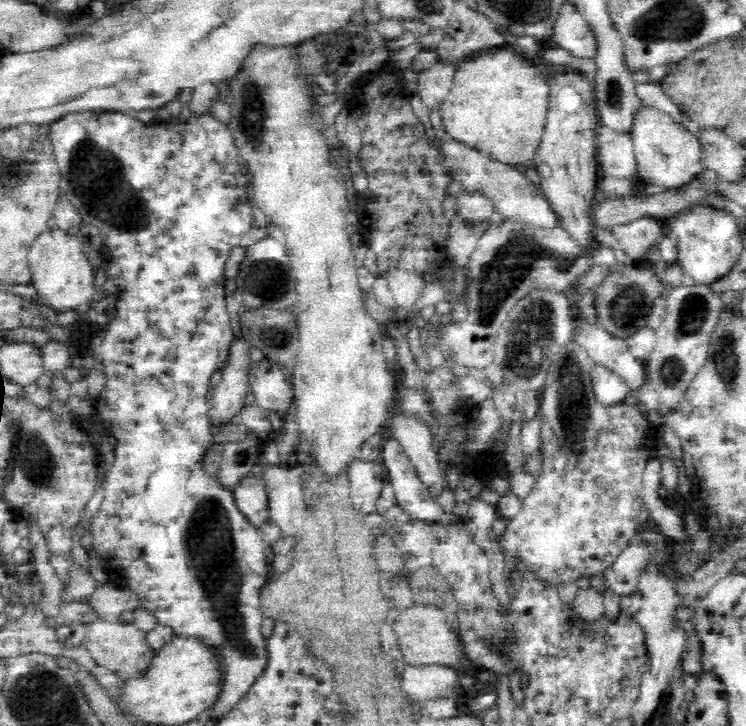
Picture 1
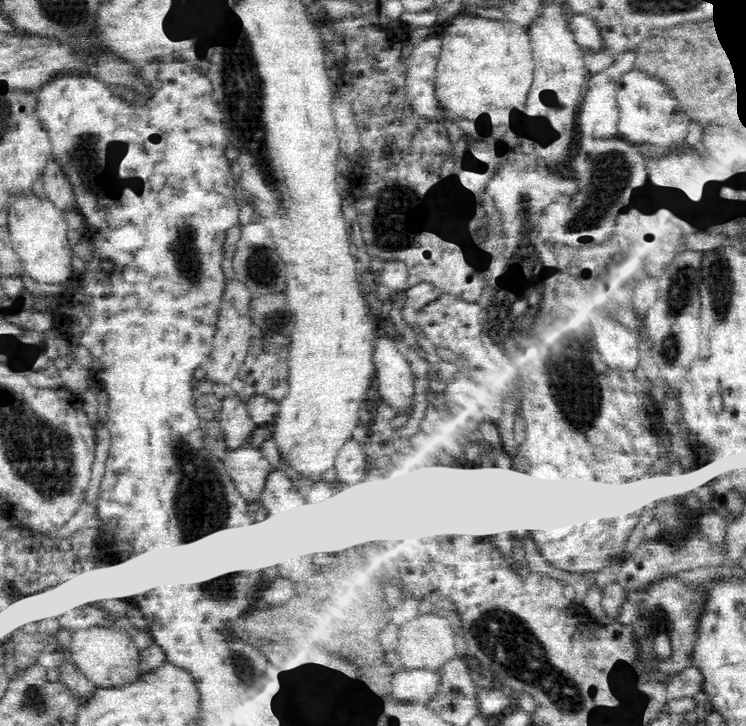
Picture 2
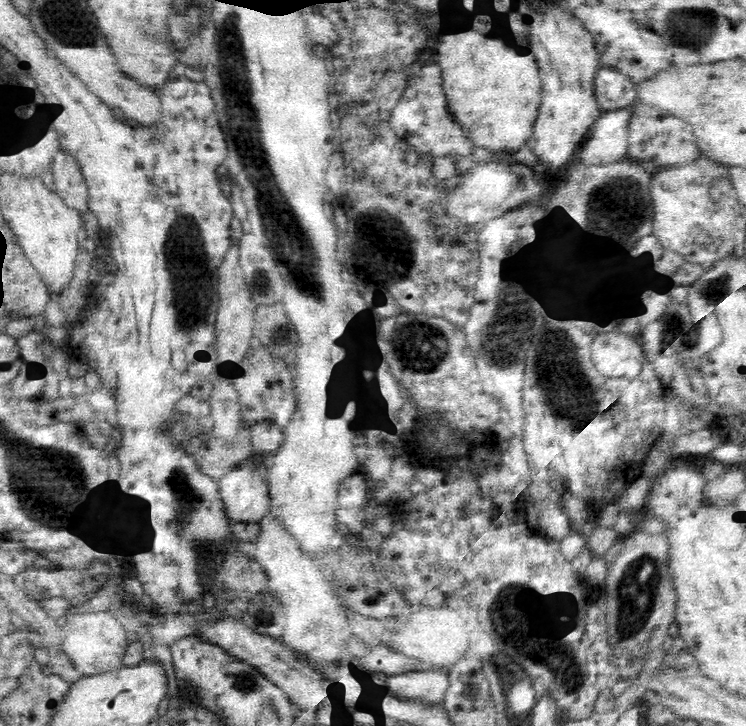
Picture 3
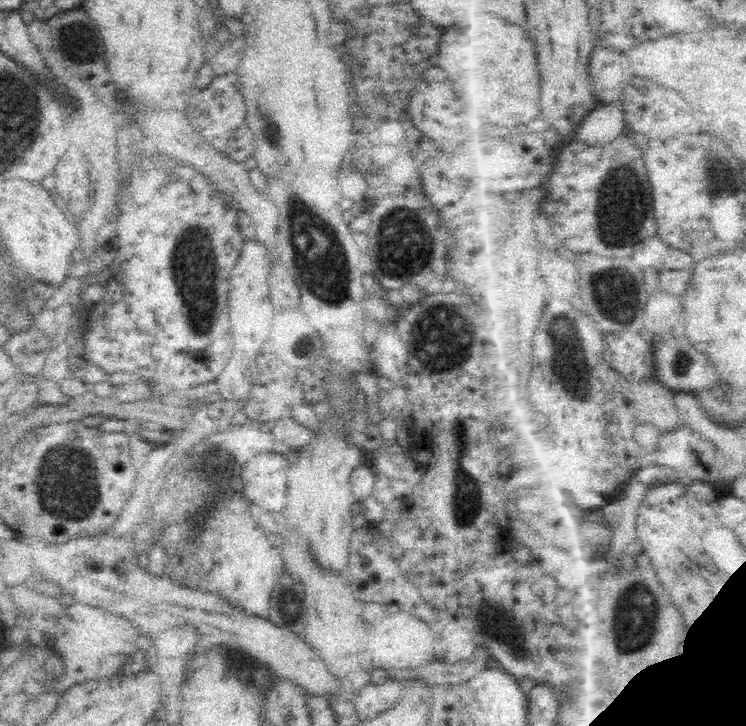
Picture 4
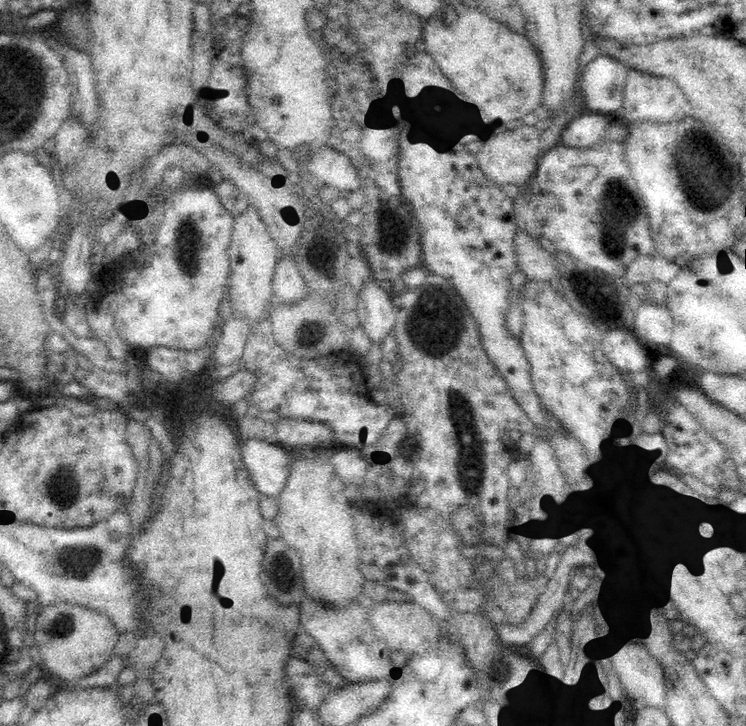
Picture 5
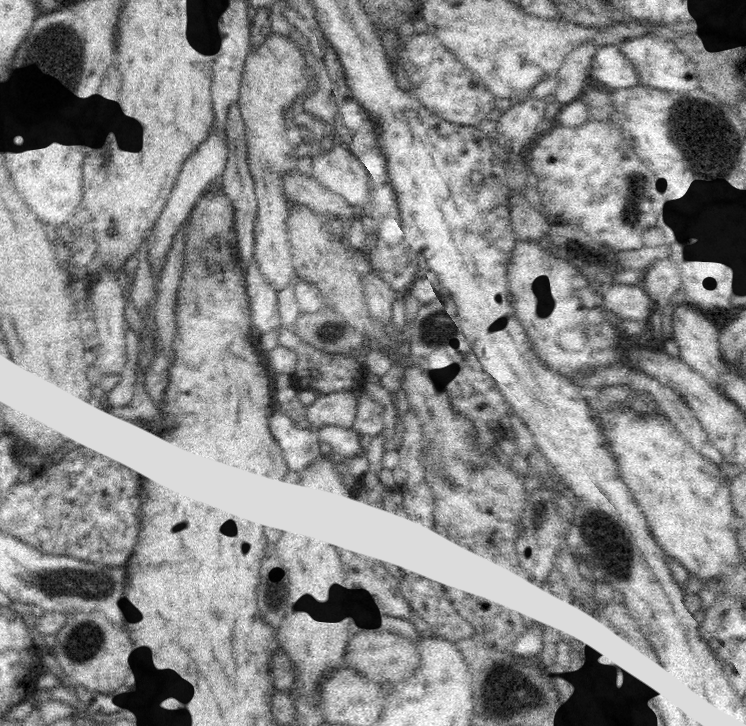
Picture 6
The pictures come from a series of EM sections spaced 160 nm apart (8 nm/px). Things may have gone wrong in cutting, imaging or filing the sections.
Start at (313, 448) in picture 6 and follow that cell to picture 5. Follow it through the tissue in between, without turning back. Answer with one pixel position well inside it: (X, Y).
(269, 464)

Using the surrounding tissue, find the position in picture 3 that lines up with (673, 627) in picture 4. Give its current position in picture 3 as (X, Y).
(668, 607)

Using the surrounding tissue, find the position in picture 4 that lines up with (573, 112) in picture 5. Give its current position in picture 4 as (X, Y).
(578, 105)

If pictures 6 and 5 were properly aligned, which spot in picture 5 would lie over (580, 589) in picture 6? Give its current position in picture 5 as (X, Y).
(569, 591)

